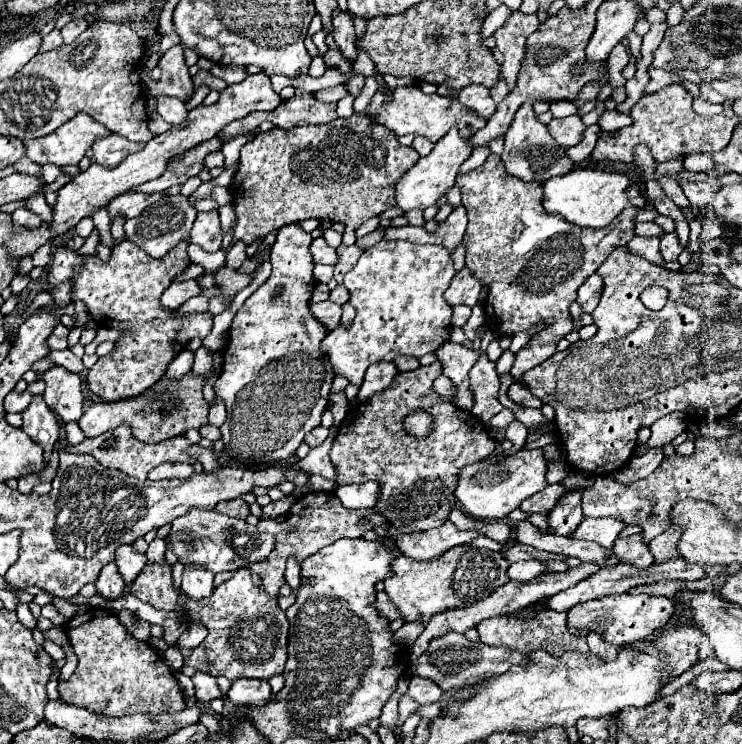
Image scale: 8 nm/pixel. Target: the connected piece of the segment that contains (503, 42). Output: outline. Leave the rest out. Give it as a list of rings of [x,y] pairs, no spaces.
[[[513,11],[507,23],[495,31],[497,49],[503,53],[501,73],[507,81],[507,87],[513,89],[517,81],[517,73],[521,69],[523,57],[525,57],[525,45],[529,35],[537,29],[537,17],[535,15],[523,15],[519,11]]]

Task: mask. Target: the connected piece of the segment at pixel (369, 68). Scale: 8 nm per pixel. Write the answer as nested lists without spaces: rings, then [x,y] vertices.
[[[359,53],[353,69],[355,69],[357,73],[361,73],[361,75],[373,75],[373,73],[375,73],[375,65],[373,65],[373,61],[369,59],[367,53]]]

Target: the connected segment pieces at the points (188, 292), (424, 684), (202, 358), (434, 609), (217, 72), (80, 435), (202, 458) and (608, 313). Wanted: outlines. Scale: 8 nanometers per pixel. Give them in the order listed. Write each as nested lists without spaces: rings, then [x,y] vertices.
[[[195,279],[183,281],[183,283],[173,281],[173,283],[163,291],[163,295],[161,295],[161,305],[163,305],[165,309],[171,309],[171,311],[173,311],[173,309],[177,309],[181,303],[185,303],[189,297],[199,295],[199,291],[201,291],[201,287],[197,285]]]
[[[415,675],[411,677],[409,689],[407,689],[407,695],[409,695],[411,699],[415,699],[419,705],[429,705],[429,703],[439,701],[441,693],[443,693],[443,691],[441,691],[433,681],[421,679],[421,677],[415,677]]]
[[[199,347],[195,351],[195,363],[193,363],[193,369],[191,373],[197,373],[201,377],[205,377],[205,387],[203,387],[203,395],[206,397],[206,401],[210,406],[215,401],[215,391],[213,391],[213,385],[217,381],[217,371],[213,369],[213,357],[211,353],[205,349],[205,347]]]
[[[459,545],[443,553],[433,561],[417,561],[407,555],[401,555],[391,565],[391,577],[385,579],[385,593],[399,609],[403,623],[419,621],[423,625],[441,609],[461,609],[465,605],[473,605],[473,601],[481,601],[481,597],[489,597],[493,589],[505,585],[509,581],[507,575],[509,563],[501,553],[489,549],[473,549],[467,545]]]
[[[213,65],[209,71],[211,71],[215,77],[225,79],[227,83],[239,83],[239,81],[243,81],[243,79],[247,77],[245,67],[239,67],[239,65],[227,65],[227,67],[223,67],[223,65]]]
[[[77,422],[67,423],[66,431],[67,431],[67,441],[70,445],[80,444],[85,438],[85,435],[79,428]]]
[[[194,444],[189,447],[188,451],[189,455],[197,455],[197,461],[202,464],[204,471],[206,472],[212,473],[220,465],[210,449]]]
[[[627,247],[615,249],[609,255],[609,261],[597,269],[597,275],[603,279],[603,293],[601,301],[595,309],[595,325],[597,325],[597,335],[587,339],[589,345],[605,345],[605,341],[617,341],[617,337],[625,337],[625,333],[633,333],[645,317],[657,317],[657,311],[649,311],[643,307],[639,295],[643,289],[661,285],[669,289],[669,301],[689,301],[689,291],[685,285],[699,283],[699,273],[681,273],[681,271],[667,271],[655,263],[649,263],[647,259],[631,253]]]

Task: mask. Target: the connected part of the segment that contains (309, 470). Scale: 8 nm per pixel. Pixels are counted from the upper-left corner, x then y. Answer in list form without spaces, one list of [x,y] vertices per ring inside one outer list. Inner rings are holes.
[[[333,427],[331,433],[329,433],[329,437],[319,447],[311,449],[305,459],[299,459],[294,467],[301,471],[301,473],[321,475],[321,477],[335,482],[337,478],[337,467],[331,465],[331,459],[329,457],[331,443],[333,443],[335,435],[337,435],[337,429]]]

